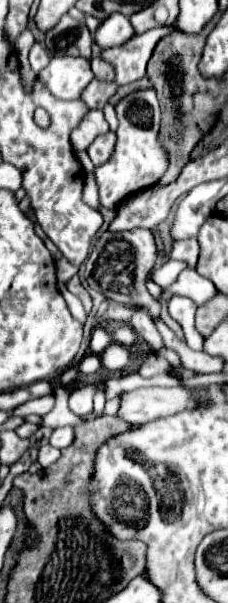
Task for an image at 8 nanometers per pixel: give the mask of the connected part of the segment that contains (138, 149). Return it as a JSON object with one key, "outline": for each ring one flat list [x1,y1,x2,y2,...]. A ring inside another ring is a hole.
{"outline":[[153,88,137,90,137,92,121,98,119,104,115,106,115,110,117,110,117,118,119,118,119,128,115,132,117,134,115,150,103,166,95,168,99,200,101,200,101,206,105,206,105,208,117,208,117,204,121,204,131,194,153,186,167,170,167,154,161,148,161,144,157,142,161,112,159,112,159,102,157,102,155,90]]}

